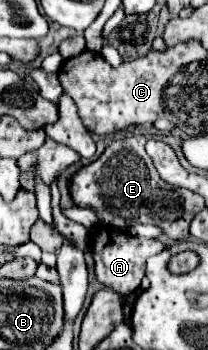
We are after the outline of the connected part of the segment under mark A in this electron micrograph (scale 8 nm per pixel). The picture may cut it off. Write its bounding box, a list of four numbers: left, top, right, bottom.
[92,228,166,294]

